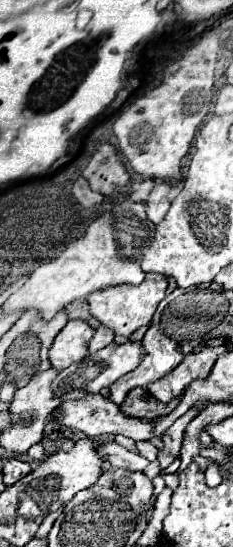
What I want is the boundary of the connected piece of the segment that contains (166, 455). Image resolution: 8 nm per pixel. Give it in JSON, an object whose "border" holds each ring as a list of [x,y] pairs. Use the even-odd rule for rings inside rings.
{"border":[[[189,408],[167,432],[165,436],[161,438],[163,442],[163,448],[159,448],[159,454],[157,454],[157,460],[159,460],[162,470],[167,468],[175,458],[179,456],[179,450],[181,450],[181,442],[183,442],[183,432],[185,432],[185,426],[199,414],[201,410],[199,408]]]}

